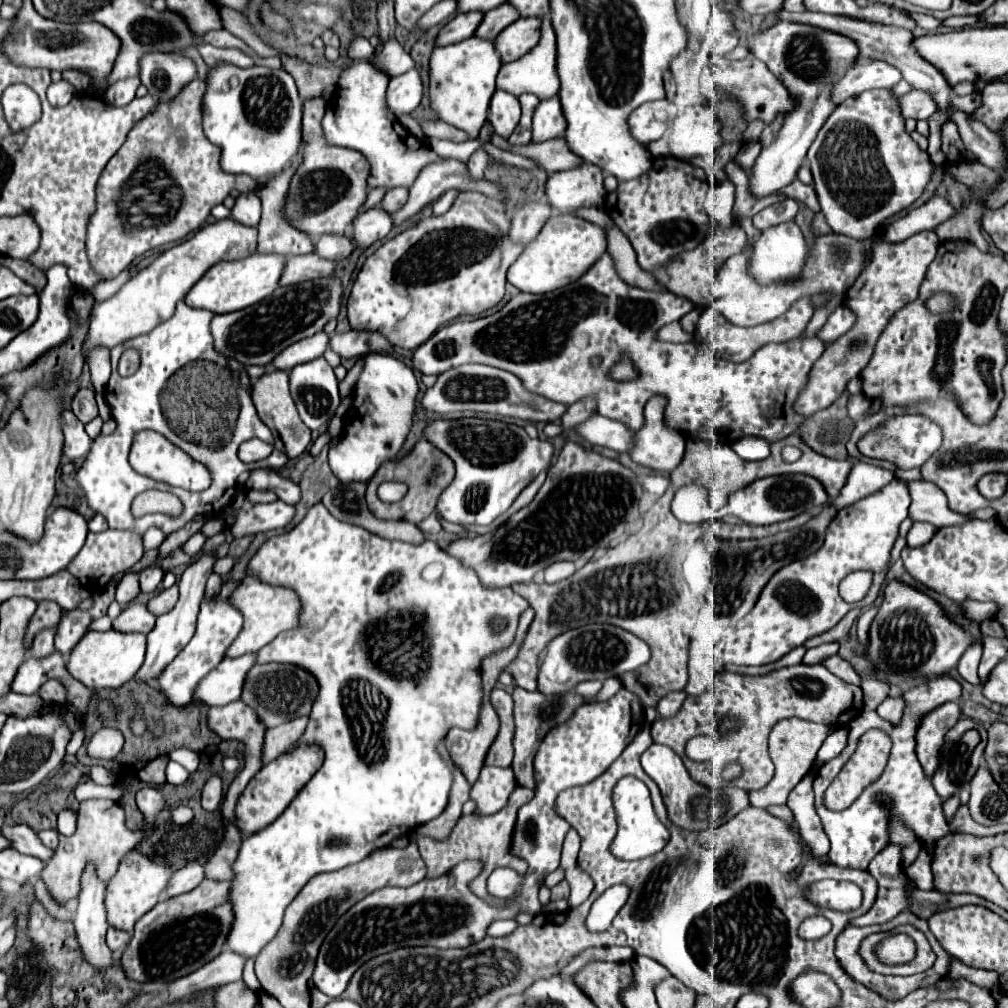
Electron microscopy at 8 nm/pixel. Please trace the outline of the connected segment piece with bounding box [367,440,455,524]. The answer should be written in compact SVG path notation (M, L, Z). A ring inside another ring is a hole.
M419 440L409 456L405 456L403 460L397 460L397 462L385 462L381 466L381 472L377 472L369 480L369 484L367 484L369 510L377 518L383 518L383 520L409 520L409 522L417 524L435 510L441 492L449 486L449 482L453 482L453 478L455 478L453 460L449 460L449 456L445 456L445 452L435 448L429 440ZM385 480L403 480L409 486L407 496L399 504L385 504L377 498L377 486Z

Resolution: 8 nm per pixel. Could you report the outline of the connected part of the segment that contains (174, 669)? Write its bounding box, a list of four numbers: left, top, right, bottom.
[157,596,243,706]

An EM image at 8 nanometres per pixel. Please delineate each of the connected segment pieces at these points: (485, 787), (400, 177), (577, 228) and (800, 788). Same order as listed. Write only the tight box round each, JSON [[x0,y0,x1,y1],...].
[[471,766,516,814],[321,78,439,186],[507,214,607,294],[787,773,829,856]]

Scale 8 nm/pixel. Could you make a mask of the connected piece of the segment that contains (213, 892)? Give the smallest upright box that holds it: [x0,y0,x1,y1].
[123,880,233,982]

